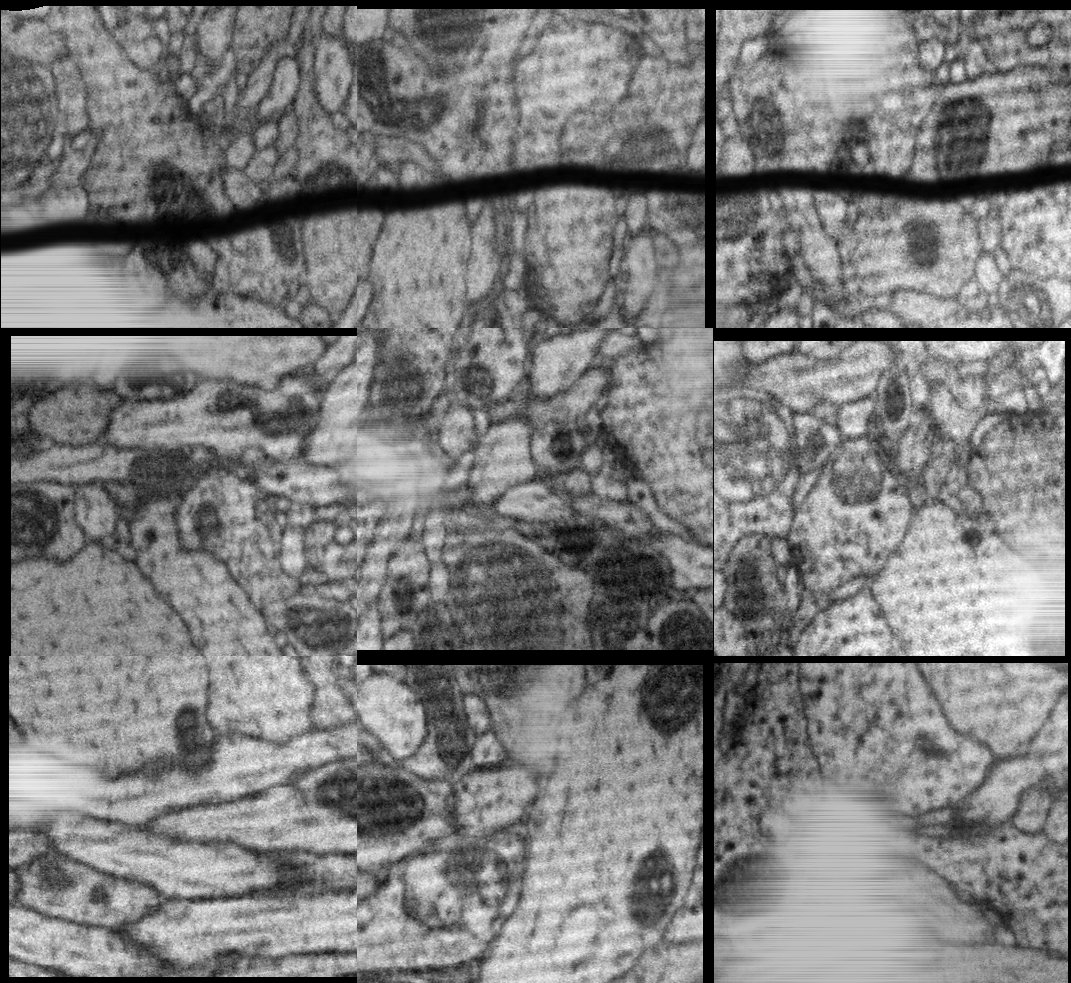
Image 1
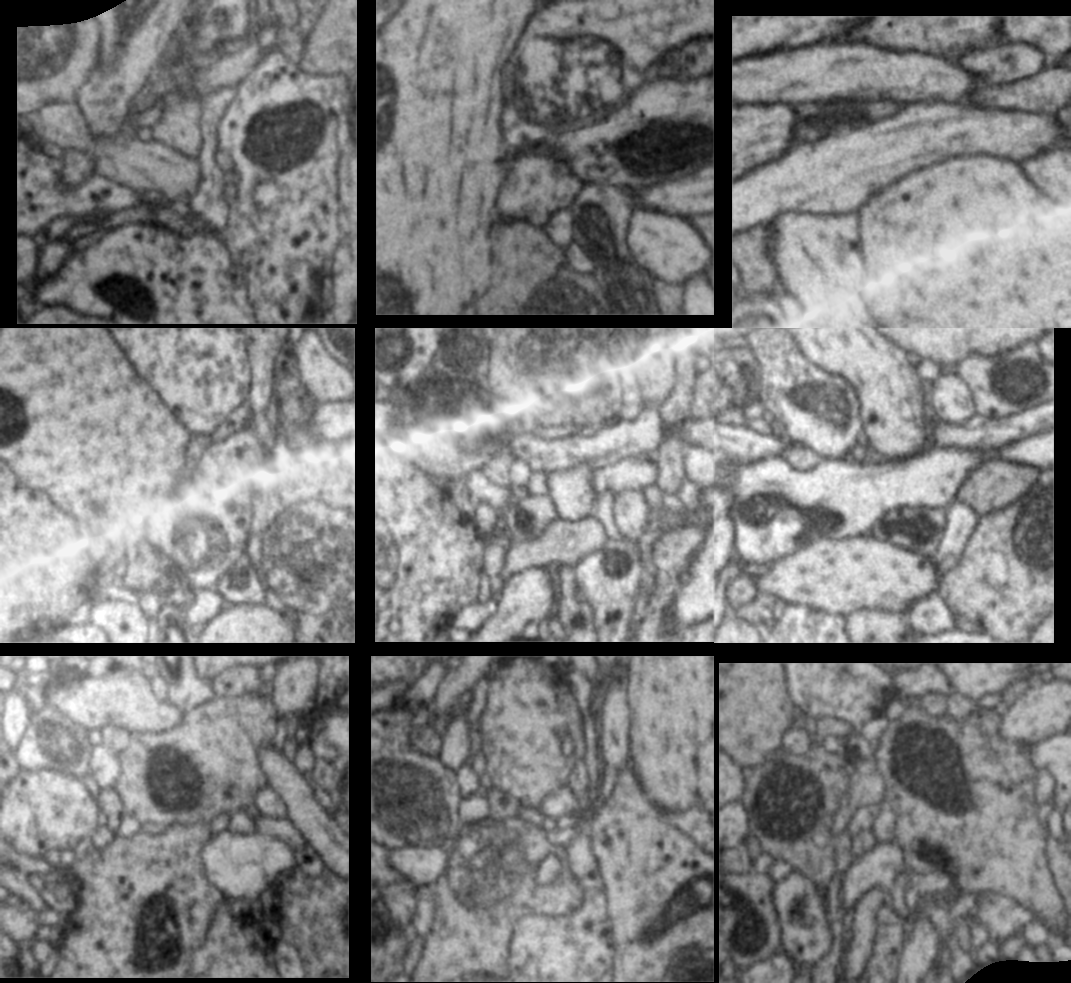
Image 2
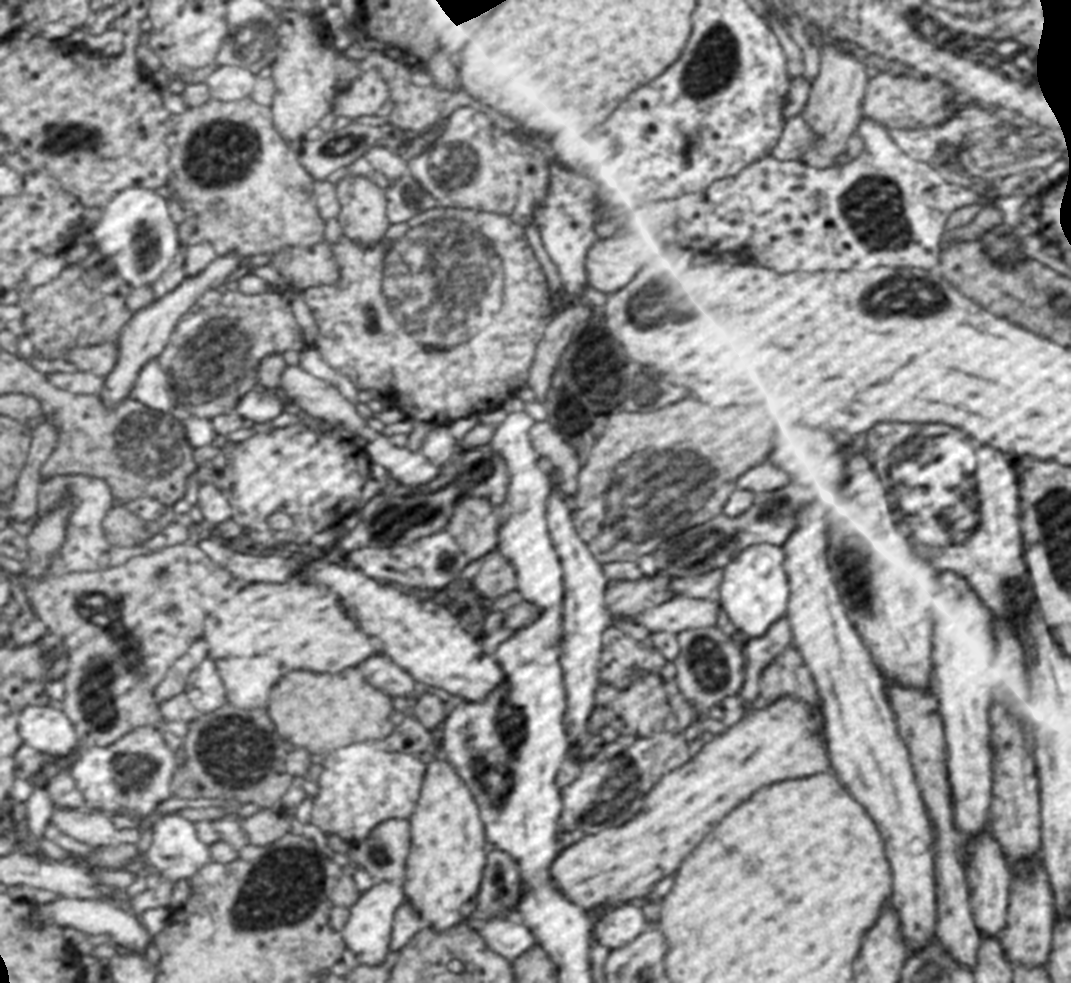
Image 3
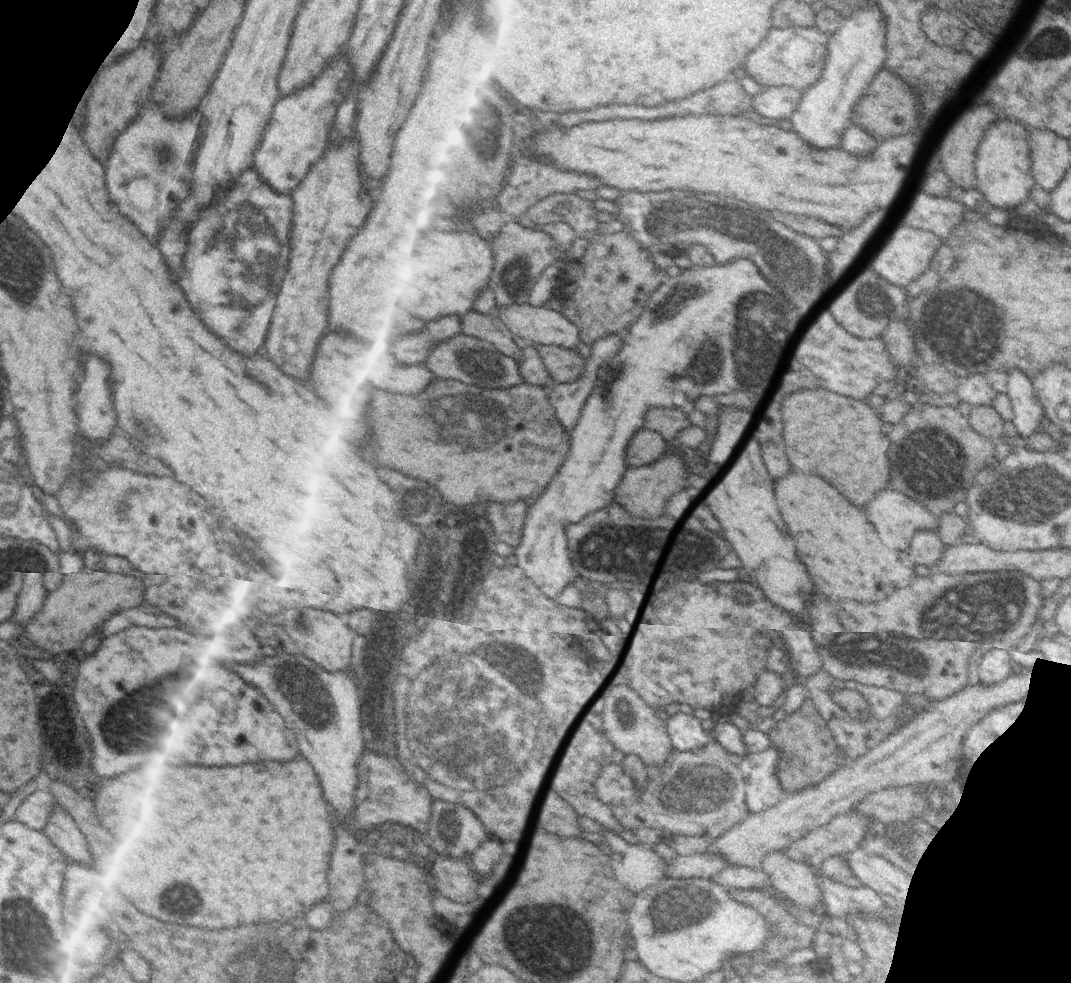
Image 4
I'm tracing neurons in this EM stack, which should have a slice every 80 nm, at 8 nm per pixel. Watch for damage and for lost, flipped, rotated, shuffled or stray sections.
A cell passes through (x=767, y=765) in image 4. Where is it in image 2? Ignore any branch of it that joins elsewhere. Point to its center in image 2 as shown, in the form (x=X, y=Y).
(x=424, y=865)

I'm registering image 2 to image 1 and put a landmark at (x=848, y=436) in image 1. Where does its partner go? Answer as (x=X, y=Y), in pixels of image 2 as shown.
(x=214, y=583)

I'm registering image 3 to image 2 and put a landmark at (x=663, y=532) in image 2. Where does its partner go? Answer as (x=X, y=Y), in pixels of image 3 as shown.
(x=482, y=605)

